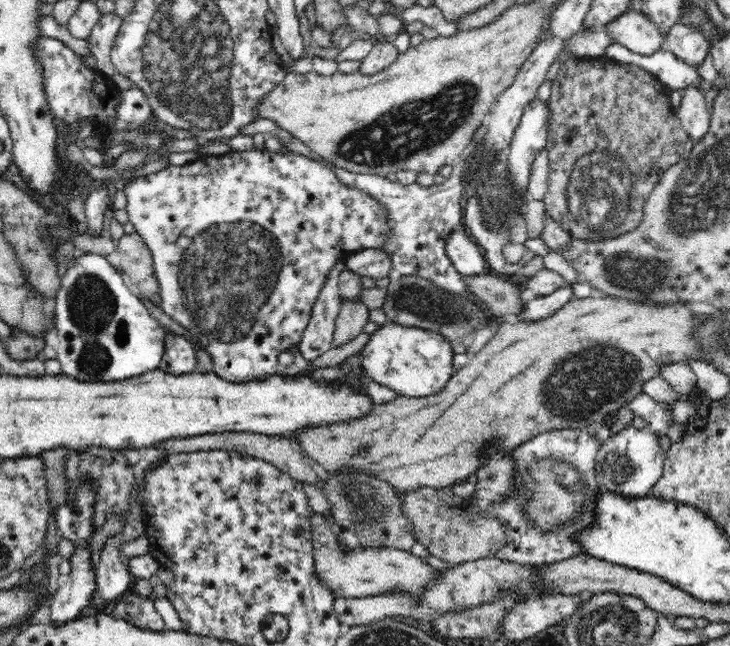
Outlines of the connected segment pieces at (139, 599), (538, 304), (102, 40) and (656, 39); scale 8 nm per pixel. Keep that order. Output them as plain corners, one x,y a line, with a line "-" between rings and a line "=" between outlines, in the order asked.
136,592
122,595
116,600
111,615
114,618
131,622
142,630
166,630
165,622
156,610
154,601
148,599
147,595
139,595
=
566,285
558,288
552,295
534,298
525,303
525,308
517,320
522,322
536,322
552,316
563,308
569,301
575,299
572,288
=
116,13
101,14
99,23
92,28
87,38
90,51
96,58
95,69
102,72
106,77
116,74
114,65
110,61
110,50
122,24
122,17
=
628,10
603,28
610,33
612,42
620,43
628,50
644,56
662,49
665,40
658,25
638,11

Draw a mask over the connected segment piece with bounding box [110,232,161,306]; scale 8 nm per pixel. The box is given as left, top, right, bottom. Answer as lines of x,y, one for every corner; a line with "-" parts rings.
136,232
125,233
122,238
115,240
114,246
111,262
122,272
130,291
138,298
148,299
158,306
161,302
160,286
150,249
142,237

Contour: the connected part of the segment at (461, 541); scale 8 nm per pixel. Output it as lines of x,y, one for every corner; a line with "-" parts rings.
452,487
417,488
402,494
401,499
401,509
411,522
415,542
424,544
433,557
444,563
454,566
479,558
492,558
506,546
506,529
500,518
486,515
480,502
463,500
454,494

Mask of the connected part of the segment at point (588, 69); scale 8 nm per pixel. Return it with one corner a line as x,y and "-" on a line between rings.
608,56
593,58
572,57
561,63
559,73
551,82
551,94
546,105
548,105
548,144
545,149
548,153
550,174
548,176
548,192
544,194
545,211
553,218
571,238
576,240
595,240
604,238
616,238
620,234
626,234
634,230
643,218
643,208
646,198
654,187
660,182
663,172
666,172
672,164
683,159
684,145
688,142
688,133
679,124
679,116
672,110
668,102
668,94
671,90
660,82
657,76
644,70
635,64
626,64
608,58

